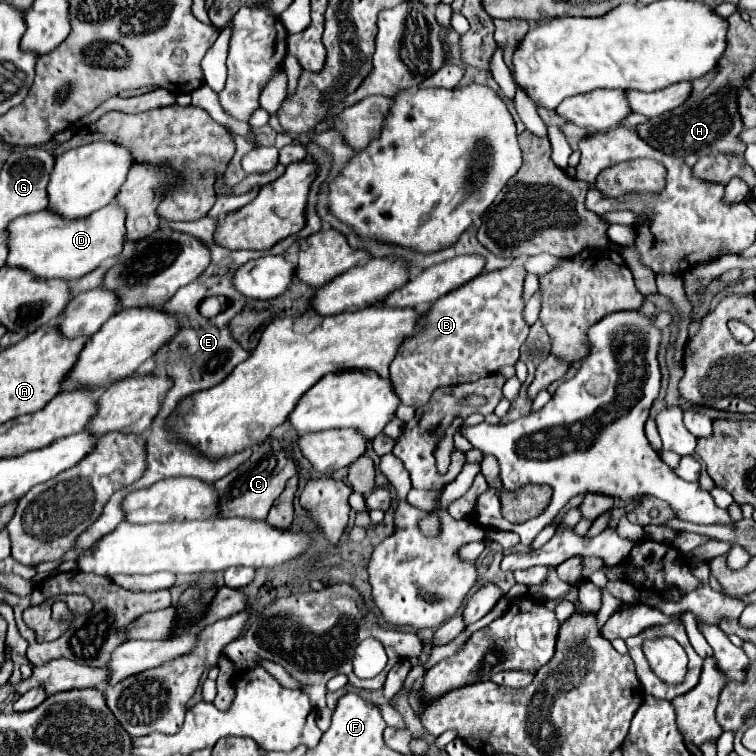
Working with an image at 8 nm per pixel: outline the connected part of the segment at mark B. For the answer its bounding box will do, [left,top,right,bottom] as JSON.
[389,266,529,408]

